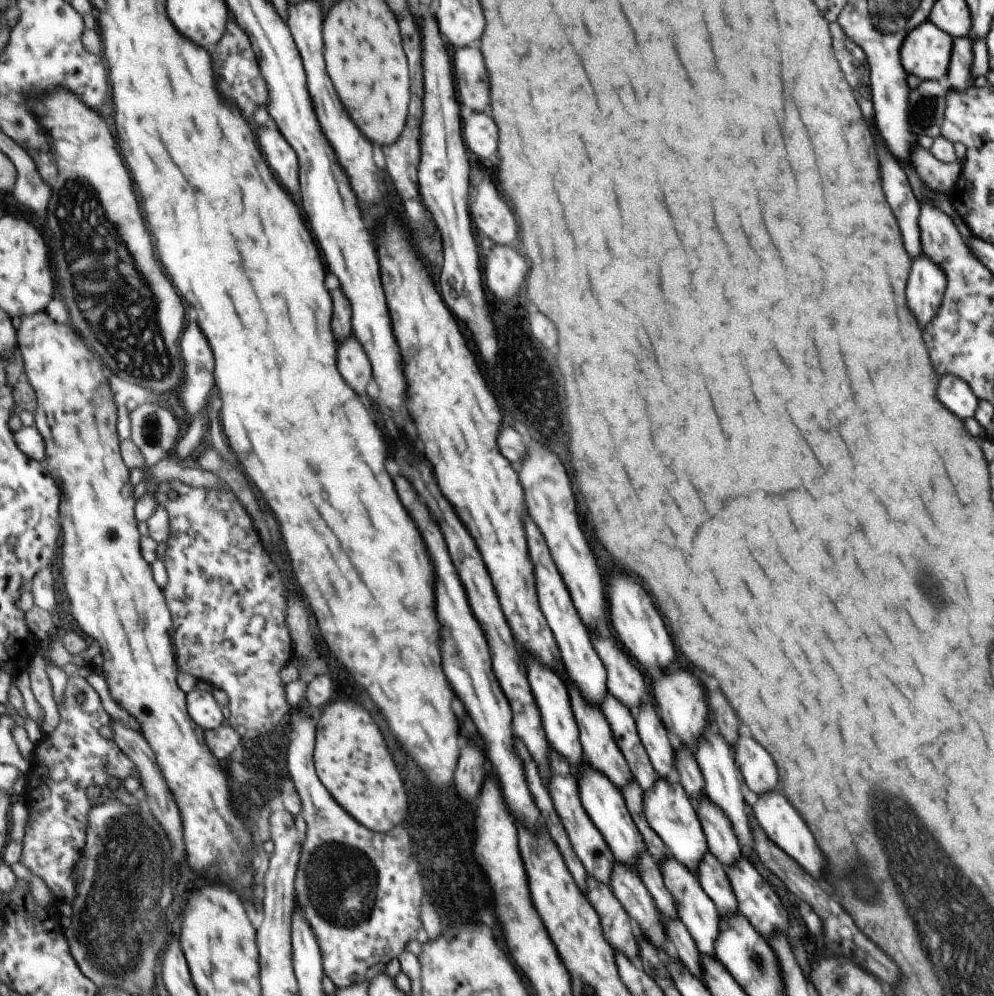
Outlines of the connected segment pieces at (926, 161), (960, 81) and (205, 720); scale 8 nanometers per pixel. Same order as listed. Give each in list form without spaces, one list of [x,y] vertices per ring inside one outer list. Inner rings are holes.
[[[918,144],[911,151],[909,162],[924,186],[945,195],[955,186],[962,171],[962,165],[956,159],[949,163],[941,162]]]
[[[953,38],[953,54],[950,56],[949,70],[946,72],[948,90],[965,91],[973,85],[971,64],[971,38]]]
[[[195,689],[188,696],[188,711],[200,727],[206,731],[222,726],[225,716],[211,691]]]

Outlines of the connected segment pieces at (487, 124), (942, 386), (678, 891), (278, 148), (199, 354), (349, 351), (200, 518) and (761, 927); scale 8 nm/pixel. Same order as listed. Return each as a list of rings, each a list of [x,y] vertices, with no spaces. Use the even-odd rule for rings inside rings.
[[[465,108],[463,136],[467,148],[472,154],[481,160],[491,162],[493,166],[497,166],[497,152],[495,152],[497,128],[489,116],[477,114]]]
[[[951,375],[939,378],[939,400],[955,412],[955,416],[971,418],[978,406],[977,395],[970,388],[970,385],[959,377]]]
[[[667,854],[663,862],[658,866],[663,884],[672,896],[672,901],[674,902],[674,907],[677,913],[676,918],[683,923],[687,932],[689,932],[692,939],[696,942],[699,954],[703,953],[714,956],[712,942],[715,940],[718,931],[720,914],[717,912],[711,899],[700,887],[697,874],[688,871],[688,868],[685,868],[680,862],[673,859],[671,854]]]
[[[272,122],[259,127],[259,146],[263,148],[263,154],[267,156],[267,162],[271,164],[271,168],[275,168],[275,174],[279,176],[279,180],[283,182],[283,186],[295,196],[295,200],[299,200],[299,204],[303,202],[301,196],[301,184],[299,184],[299,158],[297,152],[291,148],[291,144],[287,142],[286,136]]]
[[[189,322],[187,332],[183,332],[181,348],[185,360],[183,402],[189,414],[195,416],[205,410],[207,396],[215,386],[215,354],[197,322]]]
[[[355,336],[347,338],[345,344],[339,346],[339,370],[343,372],[345,380],[355,388],[355,392],[363,392],[363,388],[371,376],[371,368],[369,368],[369,360],[367,360],[365,352],[361,350],[359,342],[355,340]]]
[[[172,480],[159,485],[156,495],[158,503],[164,504],[170,514],[171,535],[166,542],[167,548],[163,560],[168,581],[163,587],[163,592],[169,596],[171,614],[175,616],[175,628],[177,628],[175,630],[175,650],[179,652],[179,670],[194,674],[199,680],[226,692],[229,698],[227,706],[231,712],[229,723],[245,740],[255,740],[255,738],[259,738],[267,732],[273,732],[281,724],[281,720],[295,709],[289,705],[285,684],[283,684],[283,678],[281,678],[281,670],[290,664],[289,660],[295,654],[291,632],[289,632],[289,626],[287,626],[287,602],[289,602],[289,598],[287,598],[287,586],[283,582],[281,570],[275,566],[271,556],[265,552],[265,546],[263,546],[263,542],[257,534],[257,528],[255,528],[251,516],[239,504],[239,500],[237,500],[237,496],[233,494],[232,490],[193,488],[179,480]],[[173,490],[176,492],[175,498],[169,496],[169,492],[173,492]]]
[[[740,856],[737,862],[724,867],[724,871],[736,900],[737,912],[741,913],[765,940],[768,941],[773,932],[787,928],[787,914],[779,897],[755,871],[747,857]]]

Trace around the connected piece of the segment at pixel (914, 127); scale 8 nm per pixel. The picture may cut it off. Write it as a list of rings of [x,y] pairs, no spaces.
[[[921,81],[917,88],[910,89],[908,119],[913,134],[933,139],[940,136],[947,91],[937,81]]]

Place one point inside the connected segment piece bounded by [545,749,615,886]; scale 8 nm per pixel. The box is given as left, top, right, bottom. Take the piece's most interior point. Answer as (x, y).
(589, 846)

